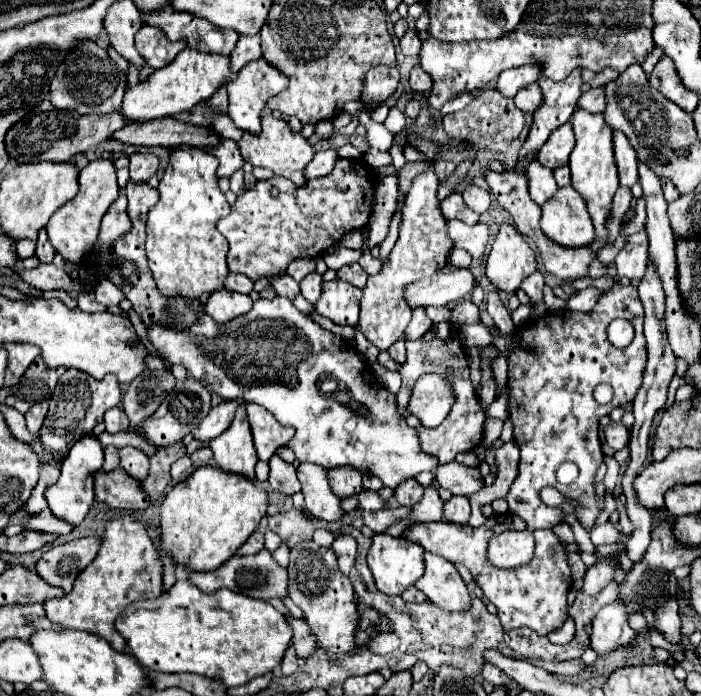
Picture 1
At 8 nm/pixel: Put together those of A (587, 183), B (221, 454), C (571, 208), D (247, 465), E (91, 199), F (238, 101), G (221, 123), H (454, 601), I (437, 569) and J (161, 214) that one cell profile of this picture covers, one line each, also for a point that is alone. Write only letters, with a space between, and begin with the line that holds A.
A
B D
C
E
F
G
H I
J

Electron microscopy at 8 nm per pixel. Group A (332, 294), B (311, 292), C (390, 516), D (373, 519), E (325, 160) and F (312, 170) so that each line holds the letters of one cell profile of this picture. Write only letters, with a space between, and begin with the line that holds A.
A
B
C D
E F

